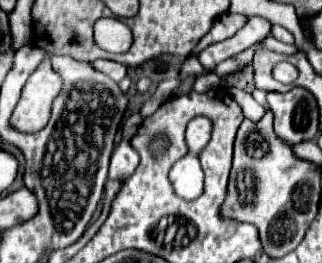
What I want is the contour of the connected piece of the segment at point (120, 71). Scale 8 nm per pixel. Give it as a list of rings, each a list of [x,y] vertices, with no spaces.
[[[101,59],[101,61],[95,61],[93,65],[95,65],[95,69],[99,69],[101,73],[105,73],[107,77],[111,77],[117,83],[127,75],[127,67],[117,63],[117,61],[105,61],[105,59]]]

